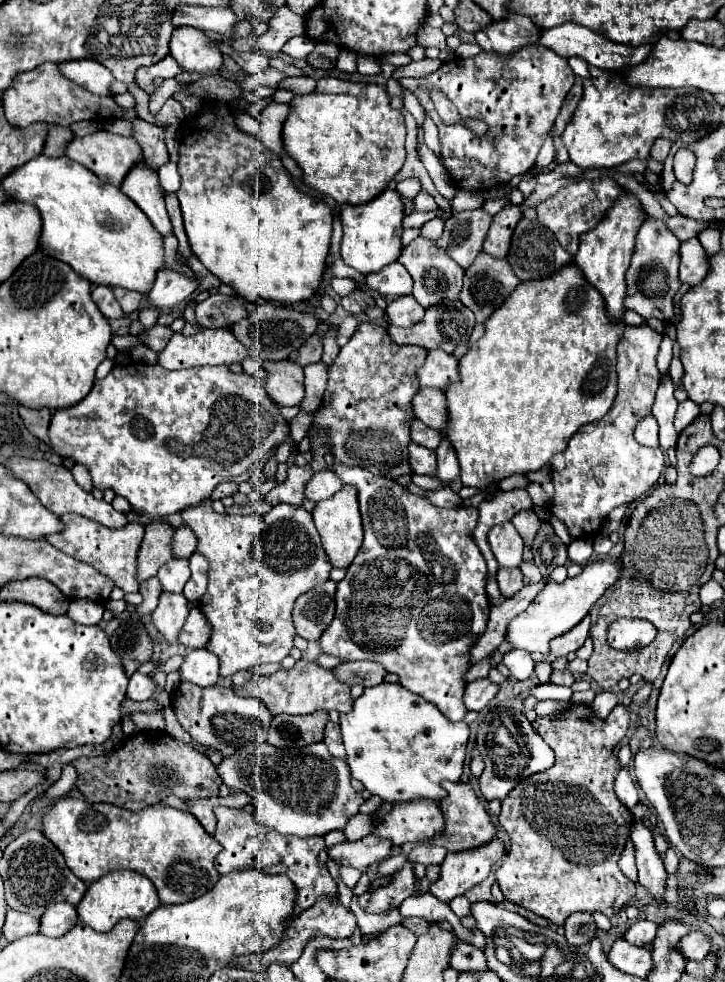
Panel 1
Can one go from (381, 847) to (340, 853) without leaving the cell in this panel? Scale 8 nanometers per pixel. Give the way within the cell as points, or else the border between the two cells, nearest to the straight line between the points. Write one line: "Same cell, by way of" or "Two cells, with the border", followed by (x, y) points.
Same cell, by way of (360, 853)

